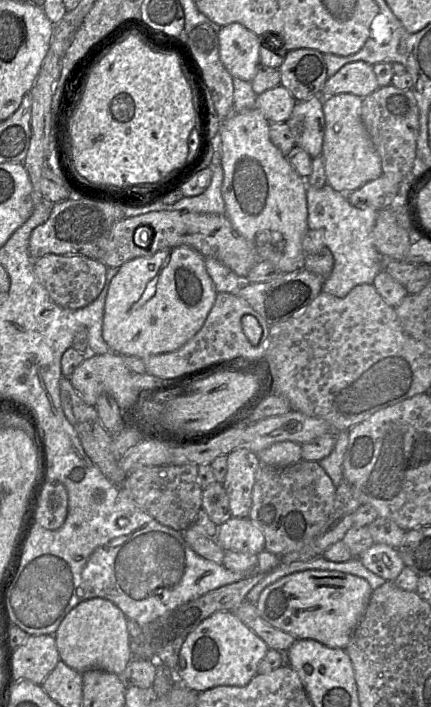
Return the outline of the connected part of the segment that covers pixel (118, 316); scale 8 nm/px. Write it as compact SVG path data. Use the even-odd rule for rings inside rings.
M179 246L120 266L110 282L104 305L102 337L110 350L144 359L174 352L198 333L218 293L204 260L191 247Z

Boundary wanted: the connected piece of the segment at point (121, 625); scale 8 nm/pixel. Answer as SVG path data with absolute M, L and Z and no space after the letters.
M107 599L80 602L64 617L54 634L60 660L80 673L101 669L120 675L132 659L127 623L123 611Z

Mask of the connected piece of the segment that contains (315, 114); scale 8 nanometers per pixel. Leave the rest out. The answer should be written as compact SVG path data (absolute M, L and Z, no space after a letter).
M322 96L296 102L285 123L291 130L296 146L306 151L312 159L322 154L325 133Z

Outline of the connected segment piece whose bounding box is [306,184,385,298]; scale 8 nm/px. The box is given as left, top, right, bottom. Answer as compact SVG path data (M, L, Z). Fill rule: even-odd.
M328 184L320 189L308 186L306 198L308 227L323 232L325 246L334 258L333 269L324 280L322 292L344 298L357 285L372 284L385 264L385 259L373 244L372 231L378 211L372 207L360 209L352 206L347 194L334 190Z

